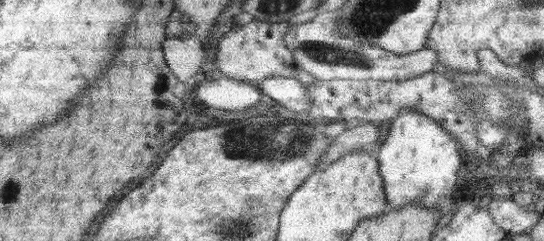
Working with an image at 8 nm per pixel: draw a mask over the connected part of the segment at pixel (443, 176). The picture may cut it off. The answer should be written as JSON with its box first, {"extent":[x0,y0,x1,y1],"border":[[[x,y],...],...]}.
{"extent":[378,109,460,209],"border":[[[402,109],[390,121],[392,126],[378,152],[379,172],[391,209],[407,203],[433,207],[442,195],[452,195],[456,189],[456,172],[460,169],[458,142],[431,117],[413,109]]]}

